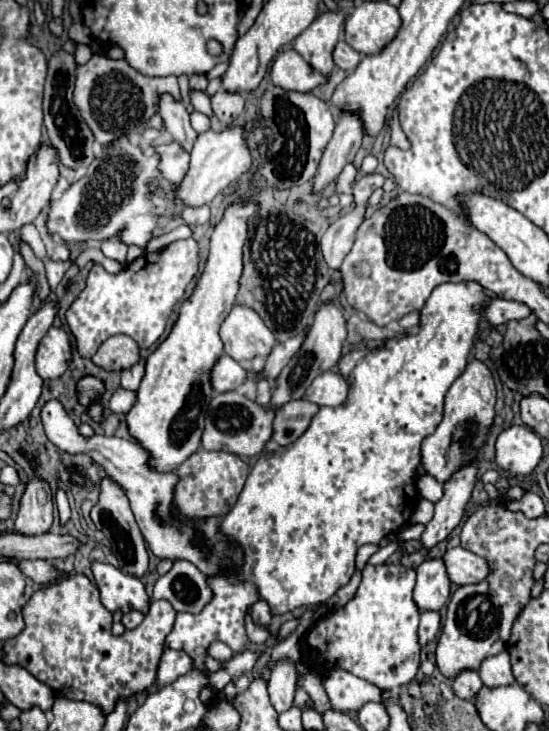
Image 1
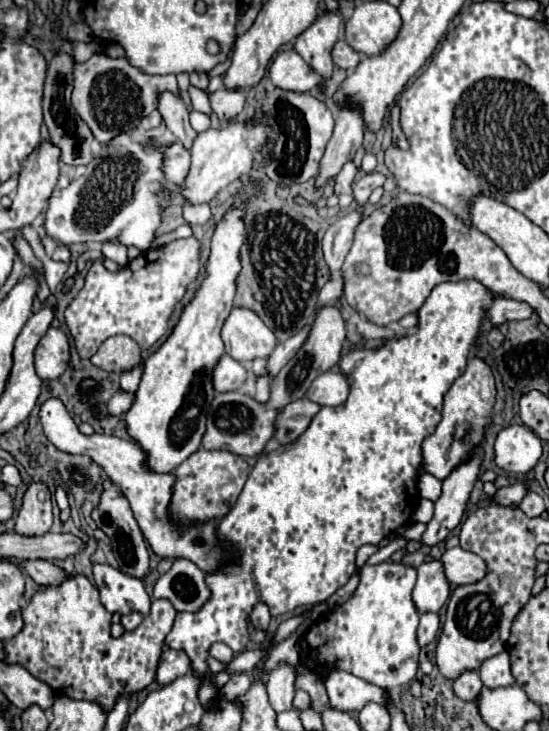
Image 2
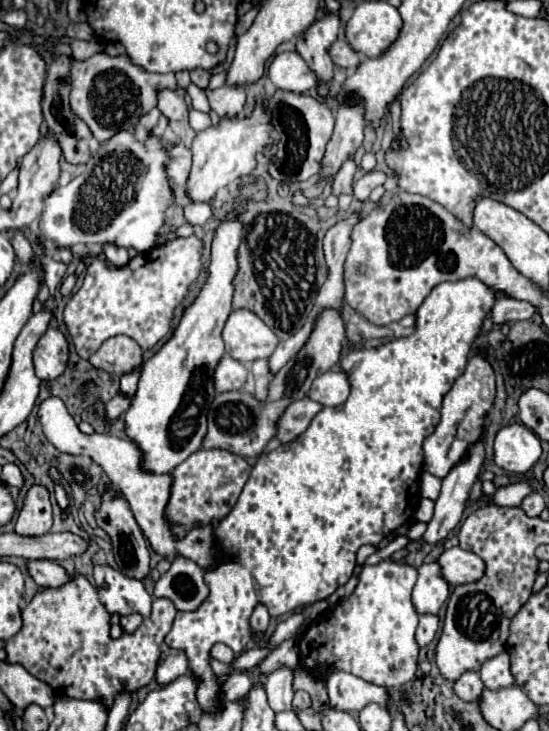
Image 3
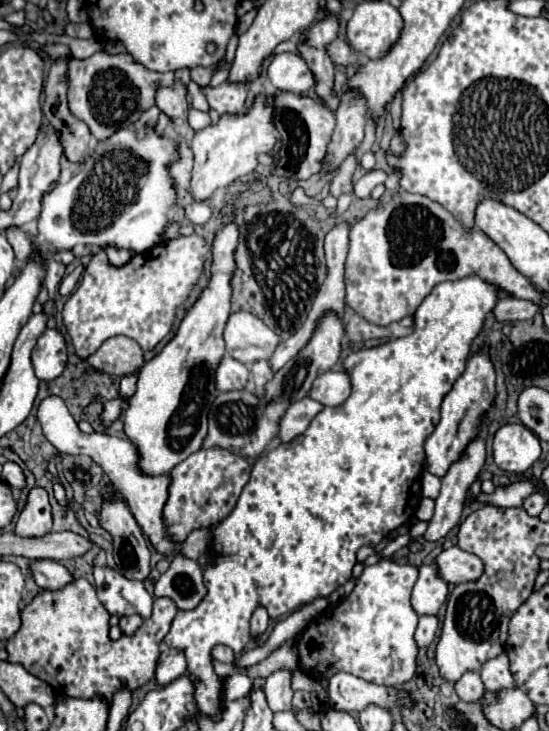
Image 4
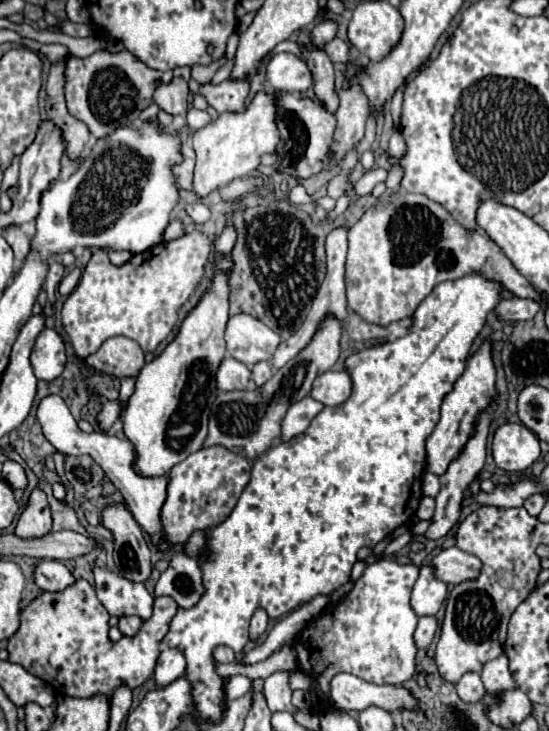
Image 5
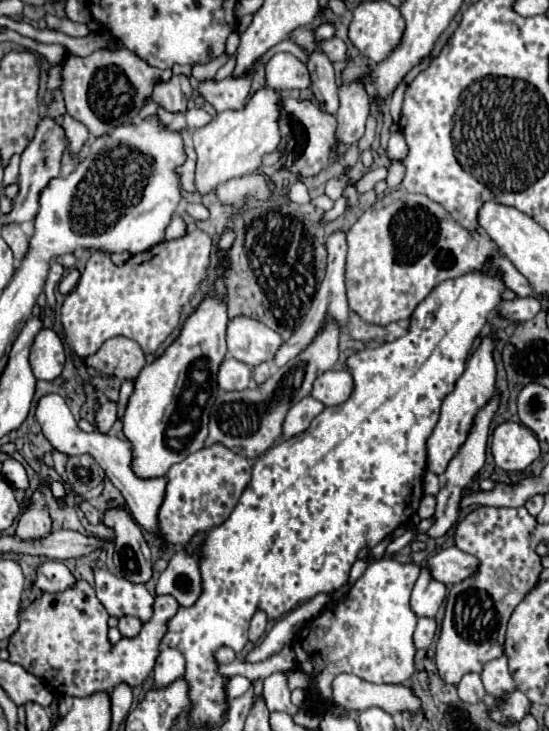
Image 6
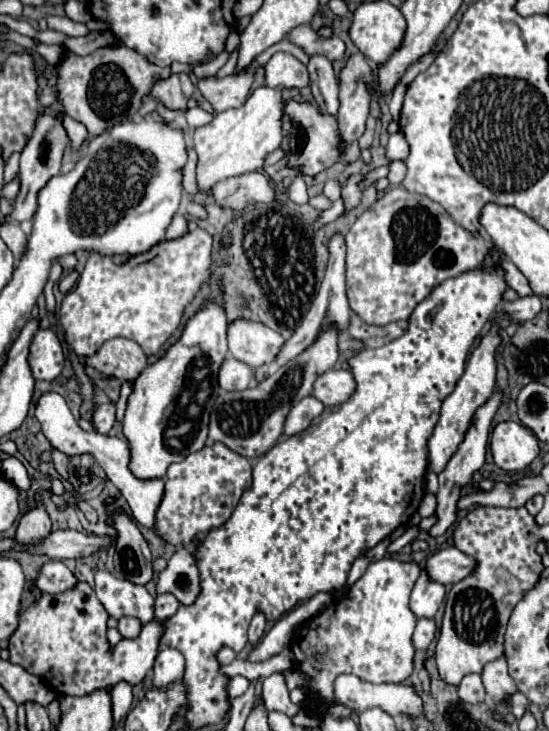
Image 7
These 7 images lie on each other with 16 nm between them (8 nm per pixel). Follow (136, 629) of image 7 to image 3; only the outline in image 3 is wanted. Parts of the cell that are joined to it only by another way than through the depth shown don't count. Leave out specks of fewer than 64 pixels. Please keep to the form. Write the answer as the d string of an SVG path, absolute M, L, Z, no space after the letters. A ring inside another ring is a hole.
M128 614L128 616L122 616L120 620L120 626L124 628L124 632L134 632L142 622L142 616L140 614Z

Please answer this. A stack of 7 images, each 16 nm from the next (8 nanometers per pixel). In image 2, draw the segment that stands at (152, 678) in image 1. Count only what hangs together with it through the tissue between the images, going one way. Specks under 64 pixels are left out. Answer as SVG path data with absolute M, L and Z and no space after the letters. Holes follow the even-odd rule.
M74 574L58 586L38 590L22 616L22 632L4 642L4 662L20 664L58 696L94 702L110 712L120 696L136 694L154 682L162 644L172 630L176 610L168 600L154 600L150 614L136 630L114 638L110 634L112 614L102 606L98 588L86 576Z

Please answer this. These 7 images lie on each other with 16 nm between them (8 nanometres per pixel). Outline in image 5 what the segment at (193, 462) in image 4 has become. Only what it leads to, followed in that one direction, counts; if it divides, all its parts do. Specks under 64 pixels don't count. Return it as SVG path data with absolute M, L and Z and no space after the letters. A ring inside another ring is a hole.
M202 448L190 454L184 462L176 464L168 472L168 498L162 508L164 530L168 532L168 540L174 544L184 544L194 530L214 528L222 520L226 520L236 506L240 492L250 480L250 462L226 448Z

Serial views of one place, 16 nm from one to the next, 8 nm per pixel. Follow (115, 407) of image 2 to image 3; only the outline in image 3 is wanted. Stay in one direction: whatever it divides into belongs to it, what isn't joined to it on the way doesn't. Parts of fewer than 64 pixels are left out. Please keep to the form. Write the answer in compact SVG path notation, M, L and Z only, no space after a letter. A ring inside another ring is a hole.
M118 392L108 404L106 404L106 416L108 418L118 418L120 414L124 414L132 404L132 396L130 394L124 394L124 392Z

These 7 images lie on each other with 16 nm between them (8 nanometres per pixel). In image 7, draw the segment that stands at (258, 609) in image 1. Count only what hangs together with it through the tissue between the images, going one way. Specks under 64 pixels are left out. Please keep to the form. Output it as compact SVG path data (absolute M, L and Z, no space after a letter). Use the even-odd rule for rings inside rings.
M262 612L254 614L254 618L250 622L250 630L248 630L248 642L252 642L256 646L258 640L264 636L264 628L266 628L266 616Z

